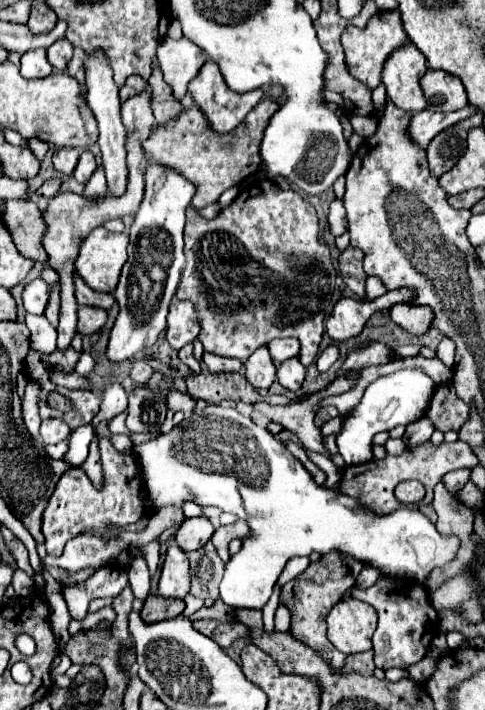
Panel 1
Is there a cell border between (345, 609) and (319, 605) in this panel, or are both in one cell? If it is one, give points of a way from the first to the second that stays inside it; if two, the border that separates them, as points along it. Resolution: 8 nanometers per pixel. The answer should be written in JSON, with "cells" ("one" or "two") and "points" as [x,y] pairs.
{"cells":"two","points":[[347,657],[339,650],[336,650],[334,645],[328,640],[327,617],[330,610],[340,600],[348,596]]}

